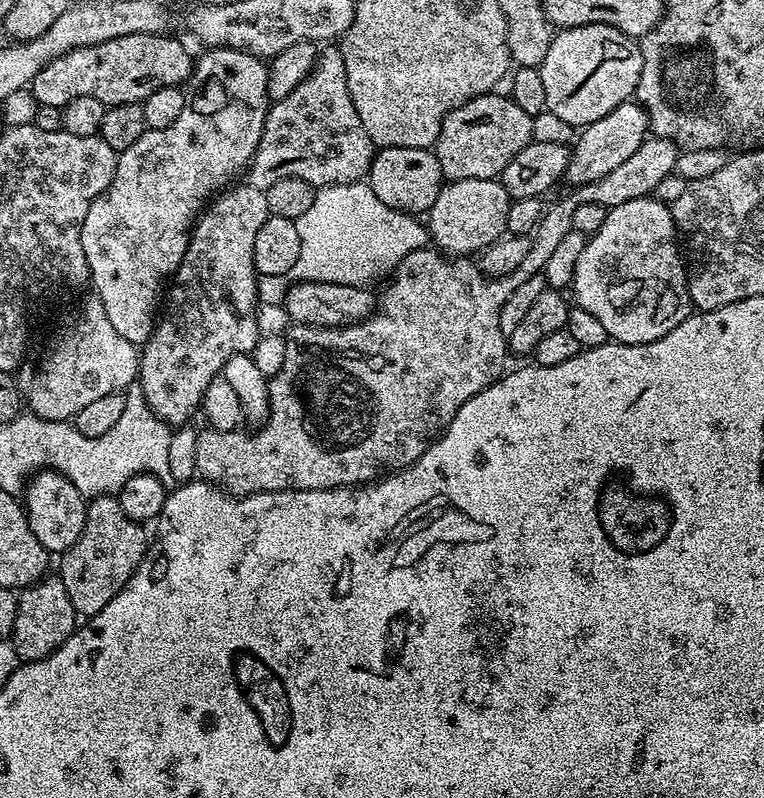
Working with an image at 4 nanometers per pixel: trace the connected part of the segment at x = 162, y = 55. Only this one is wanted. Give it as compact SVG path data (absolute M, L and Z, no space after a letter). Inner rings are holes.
M143 32L142 34L126 34L122 38L110 38L110 42L102 42L101 44L95 44L94 46L86 46L85 48L75 48L70 50L66 54L62 54L58 58L54 58L44 68L38 70L38 74L30 85L37 105L43 106L44 104L48 108L53 110L59 110L68 105L74 98L98 98L98 102L102 102L105 106L111 106L113 104L138 104L145 100L150 94L154 94L154 90L162 90L163 88L175 88L183 85L185 81L192 75L194 67L194 56L188 53L188 48L180 40L175 40L172 34L161 34L159 32Z

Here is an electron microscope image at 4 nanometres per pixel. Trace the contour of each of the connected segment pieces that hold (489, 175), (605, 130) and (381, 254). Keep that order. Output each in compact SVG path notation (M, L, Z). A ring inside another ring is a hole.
M511 95L479 96L446 114L434 151L449 181L466 178L495 180L506 170L510 158L532 143L532 116L515 104Z
M625 102L619 104L610 114L598 118L598 122L583 125L578 139L571 145L568 158L567 183L572 186L589 184L605 174L610 174L610 170L615 170L649 135L648 115L636 102Z
M367 182L319 189L314 206L295 221L298 238L302 238L295 279L361 286L371 285L371 280L383 281L395 273L408 254L429 243L427 227L416 220L419 219L415 215L386 206Z

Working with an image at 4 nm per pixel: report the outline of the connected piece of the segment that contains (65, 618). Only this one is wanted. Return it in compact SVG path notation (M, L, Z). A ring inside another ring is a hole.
M48 574L28 585L19 593L18 614L14 618L14 630L10 643L16 651L17 661L27 662L46 658L66 638L70 638L78 627L78 617L74 610L74 602L70 602L70 594L66 594L66 586L62 586L59 575Z

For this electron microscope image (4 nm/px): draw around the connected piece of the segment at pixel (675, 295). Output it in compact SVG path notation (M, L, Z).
M650 196L622 202L622 206L608 209L606 222L587 237L578 266L574 266L571 291L576 291L575 303L582 310L590 310L606 334L617 344L649 344L674 330L692 315L692 299L688 293L688 273L685 261L680 261L680 248L676 245L678 229L669 205Z

